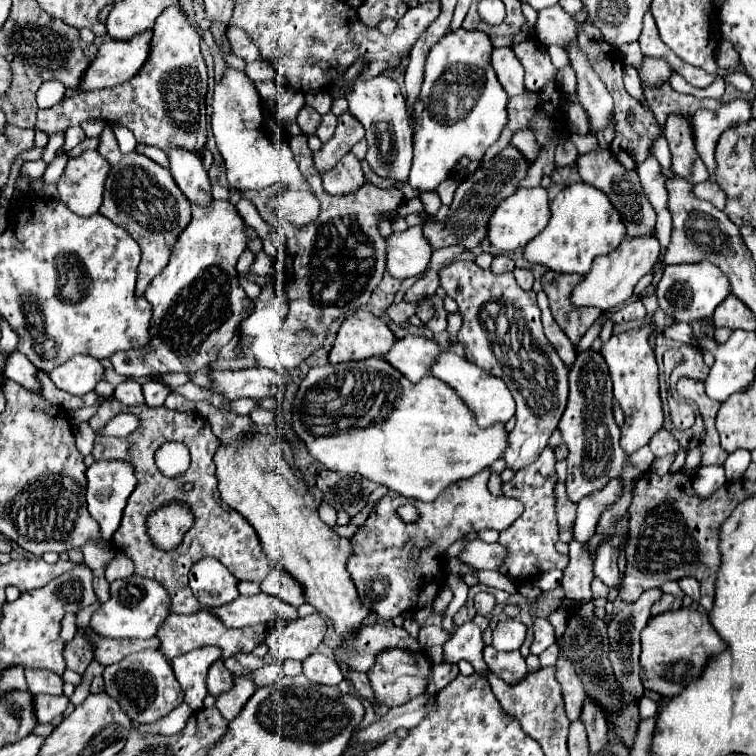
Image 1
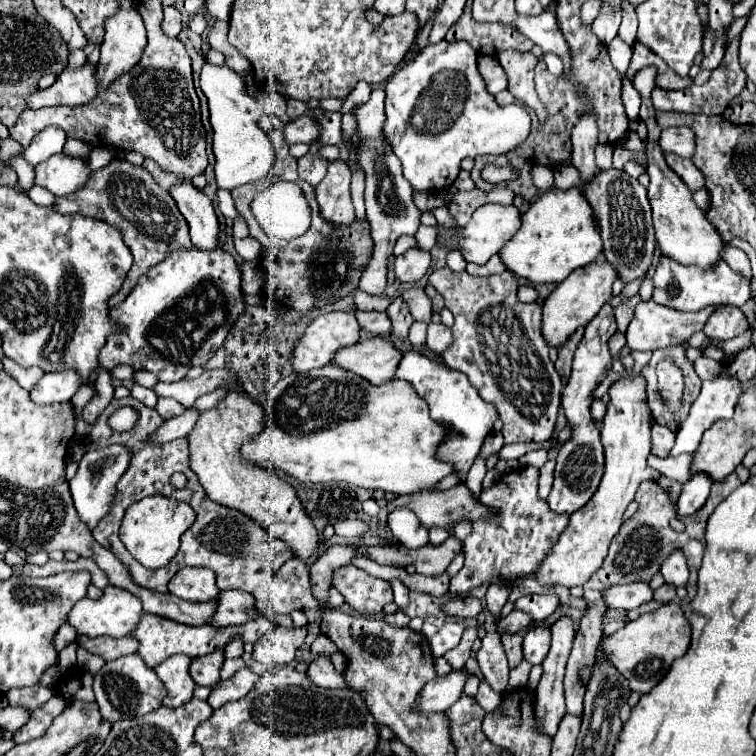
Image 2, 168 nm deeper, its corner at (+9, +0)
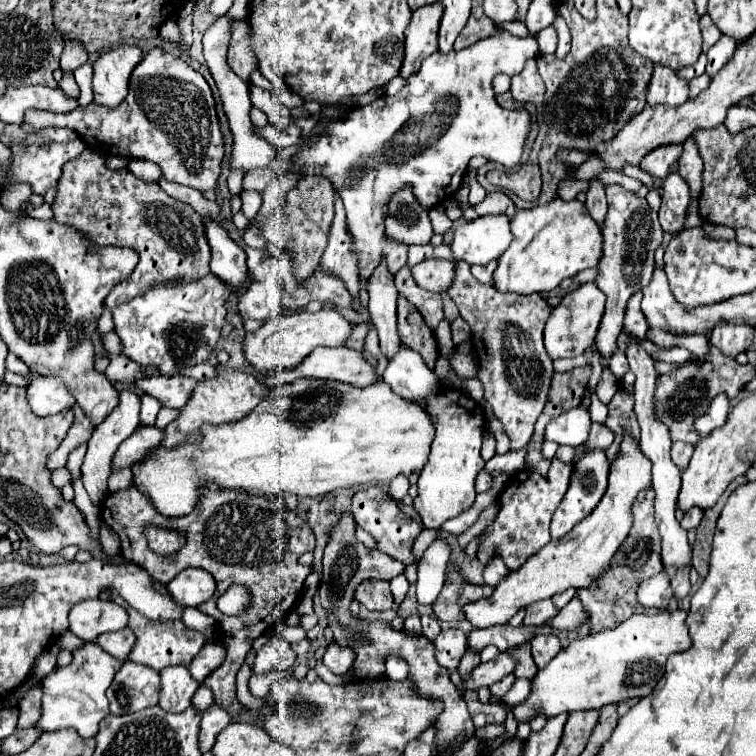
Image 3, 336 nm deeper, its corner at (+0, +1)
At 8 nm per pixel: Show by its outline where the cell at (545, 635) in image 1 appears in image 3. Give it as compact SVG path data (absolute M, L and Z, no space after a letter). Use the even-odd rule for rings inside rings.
M537 634L531 642L531 654L539 668L545 668L547 662L553 660L559 650L561 650L561 644L555 634Z

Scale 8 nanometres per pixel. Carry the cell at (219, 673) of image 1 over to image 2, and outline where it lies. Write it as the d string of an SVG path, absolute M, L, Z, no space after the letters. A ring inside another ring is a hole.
M214 651L212 655L204 655L204 657L192 659L190 675L196 681L196 685L214 687L220 681L218 671L220 671L222 661L224 661L224 653L222 651Z

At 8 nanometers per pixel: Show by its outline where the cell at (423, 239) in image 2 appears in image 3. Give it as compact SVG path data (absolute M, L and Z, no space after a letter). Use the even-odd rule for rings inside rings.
M435 206L431 208L428 213L435 234L443 235L452 227L452 221L448 218L446 211L443 207ZM444 228L446 230L445 232Z

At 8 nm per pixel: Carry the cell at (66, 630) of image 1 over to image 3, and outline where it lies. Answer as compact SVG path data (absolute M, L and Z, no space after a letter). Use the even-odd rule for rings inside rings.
M121 628L117 632L107 632L107 634L101 634L97 638L97 644L109 652L111 656L119 658L119 660L125 660L127 654L131 652L133 644L135 644L135 634L131 628Z

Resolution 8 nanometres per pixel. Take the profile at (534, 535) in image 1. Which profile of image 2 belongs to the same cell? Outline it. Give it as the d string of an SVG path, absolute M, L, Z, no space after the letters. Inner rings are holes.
M520 467L506 473L492 487L482 489L480 501L500 509L500 517L494 521L472 523L472 533L462 541L464 545L464 567L450 579L448 593L468 593L482 583L504 583L516 581L530 573L536 573L540 559L552 551L552 543L560 539L568 525L568 515L556 515L554 511L540 511L538 501L538 475L536 467Z

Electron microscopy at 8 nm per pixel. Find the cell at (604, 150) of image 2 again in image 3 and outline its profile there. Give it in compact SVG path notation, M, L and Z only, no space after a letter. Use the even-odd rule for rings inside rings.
M626 164L622 172L632 178L635 178L643 185L645 185L649 191L653 188L653 180L649 174L640 170L639 166L633 166L631 164Z

